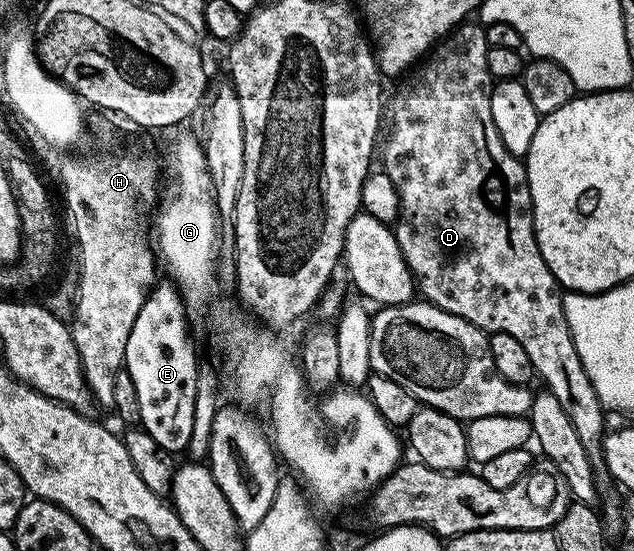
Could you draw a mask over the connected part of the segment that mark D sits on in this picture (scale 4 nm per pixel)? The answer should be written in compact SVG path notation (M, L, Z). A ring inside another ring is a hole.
M471 24L456 25L432 48L426 60L402 78L403 86L392 101L390 98L391 130L388 133L386 130L381 145L381 169L393 179L399 196L399 216L393 222L393 232L422 300L464 317L488 335L513 335L525 347L529 359L533 359L536 378L547 384L546 392L557 395L565 415L573 419L573 428L595 472L595 484L603 487L613 481L603 462L605 410L601 399L597 399L597 391L593 391L593 383L589 383L589 375L585 375L581 355L577 355L565 319L559 280L549 271L537 247L527 166L507 150L501 135L497 135L497 127L493 127L493 78L487 62L487 30L482 24Z

